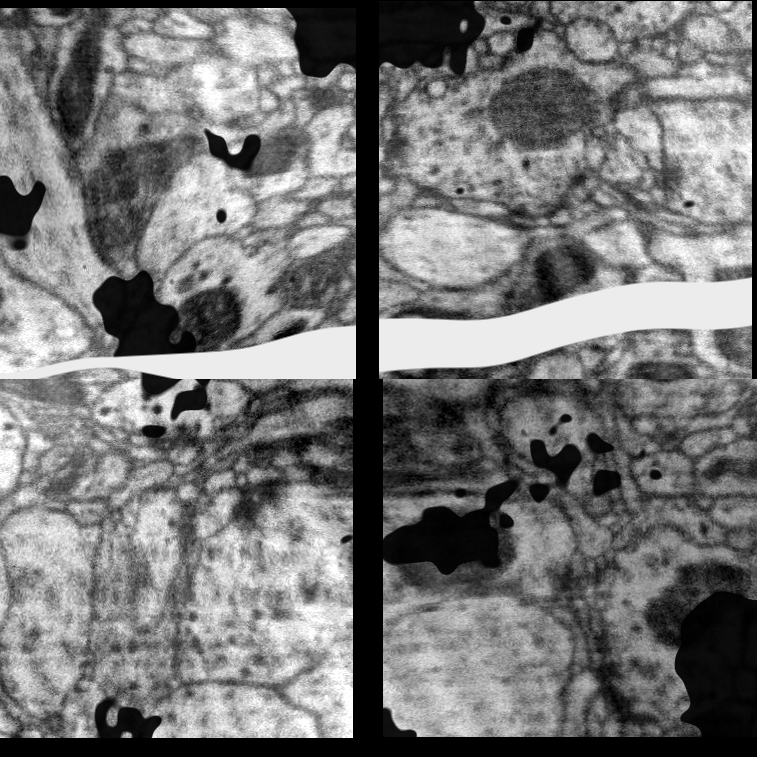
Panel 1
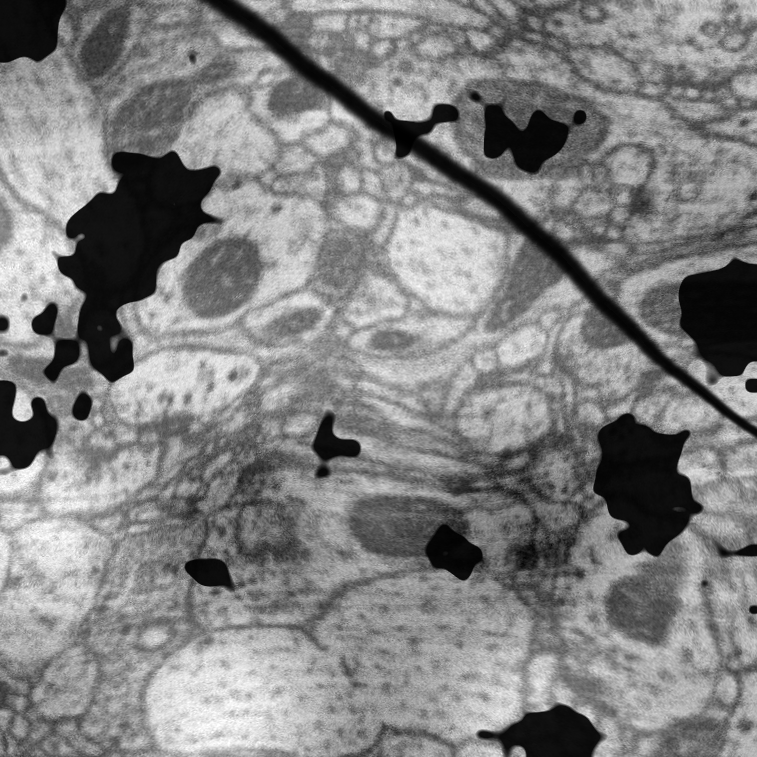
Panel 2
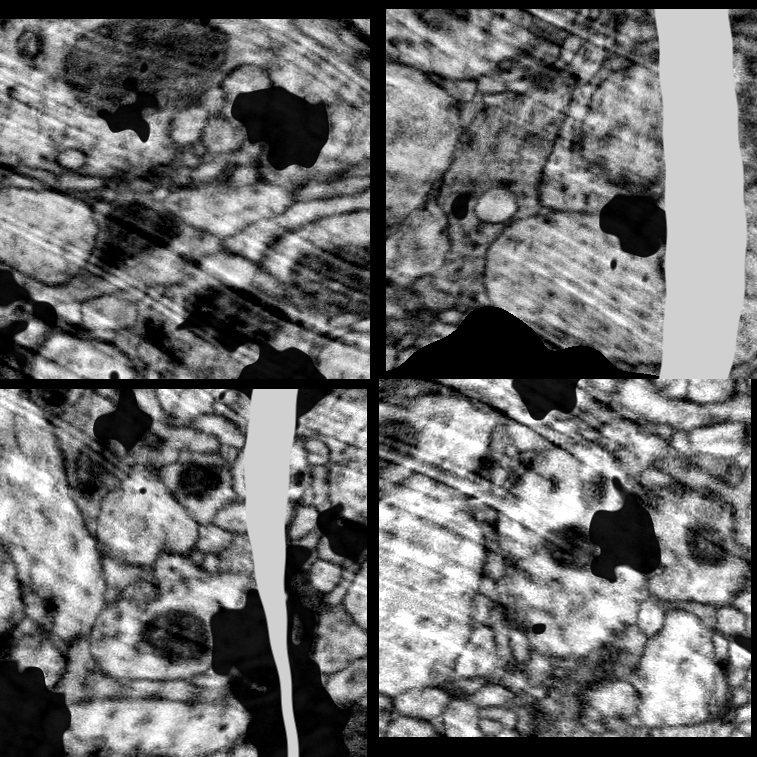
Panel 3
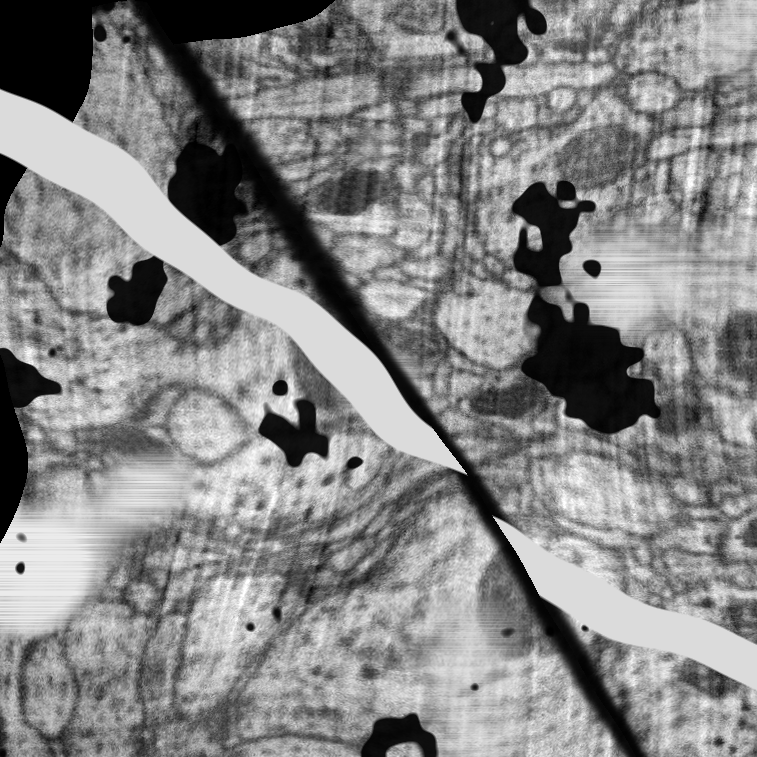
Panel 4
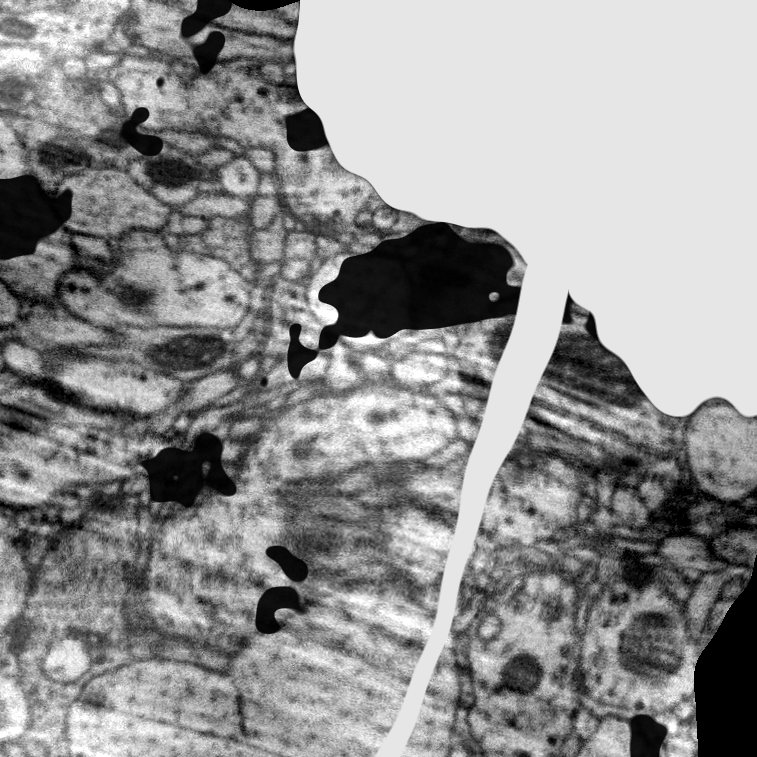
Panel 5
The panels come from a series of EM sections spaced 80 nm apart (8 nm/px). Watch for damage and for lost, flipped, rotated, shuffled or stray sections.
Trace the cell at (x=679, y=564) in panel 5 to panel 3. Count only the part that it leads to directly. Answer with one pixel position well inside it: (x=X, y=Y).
(x=730, y=439)

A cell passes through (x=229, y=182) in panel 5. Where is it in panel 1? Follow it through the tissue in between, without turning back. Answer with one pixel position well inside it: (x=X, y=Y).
(x=328, y=161)

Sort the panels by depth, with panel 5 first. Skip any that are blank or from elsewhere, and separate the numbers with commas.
5, 3, 2, 1, 4

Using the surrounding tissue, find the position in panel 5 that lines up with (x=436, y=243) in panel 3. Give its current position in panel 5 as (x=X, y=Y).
(x=10, y=704)

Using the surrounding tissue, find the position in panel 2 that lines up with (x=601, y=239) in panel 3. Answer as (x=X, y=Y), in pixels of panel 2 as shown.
(x=279, y=644)

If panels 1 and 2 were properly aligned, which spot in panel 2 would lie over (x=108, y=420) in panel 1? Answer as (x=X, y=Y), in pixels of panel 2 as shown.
(x=123, y=418)

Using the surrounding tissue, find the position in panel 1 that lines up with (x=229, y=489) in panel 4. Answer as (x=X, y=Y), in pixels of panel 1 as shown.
(x=130, y=407)

